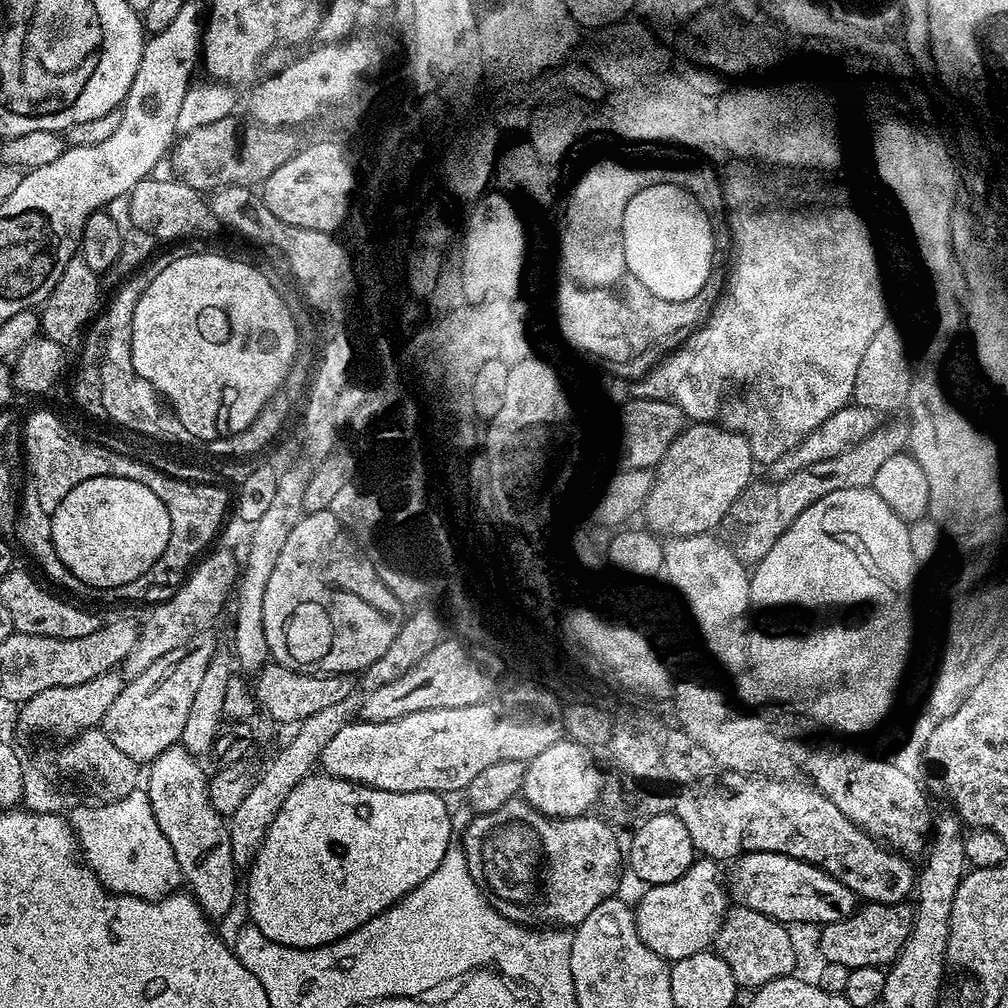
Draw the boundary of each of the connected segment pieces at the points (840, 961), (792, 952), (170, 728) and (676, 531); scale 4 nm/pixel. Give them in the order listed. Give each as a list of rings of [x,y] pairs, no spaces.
[[[865,903],[853,916],[845,920],[839,920],[833,924],[825,924],[819,929],[820,932],[820,956],[824,964],[837,964],[847,968],[861,968],[862,966],[874,966],[884,968],[891,965],[903,952],[904,945],[912,934],[914,920],[911,915],[904,913],[905,909],[891,904]]]
[[[733,907],[725,916],[714,941],[714,951],[726,966],[730,966],[730,974],[734,974],[737,985],[742,988],[761,988],[766,982],[783,976],[791,976],[796,969],[796,948],[792,945],[792,936],[785,925],[774,918],[766,918],[766,914],[758,914],[749,908]]]
[[[197,631],[182,646],[170,650],[170,654],[162,654],[154,666],[131,677],[125,683],[122,694],[118,694],[106,710],[102,731],[110,742],[114,742],[114,746],[118,746],[118,750],[122,750],[122,754],[126,754],[126,758],[151,762],[179,741],[182,726],[186,726],[186,717],[194,703],[194,693],[206,675],[206,666],[210,666],[213,657],[218,654],[215,638],[204,631]]]
[[[689,423],[654,469],[652,489],[644,503],[643,523],[661,538],[702,534],[719,529],[734,498],[738,498],[747,484],[753,483],[752,467],[754,461],[750,442],[746,442],[742,434],[730,432],[719,424]]]

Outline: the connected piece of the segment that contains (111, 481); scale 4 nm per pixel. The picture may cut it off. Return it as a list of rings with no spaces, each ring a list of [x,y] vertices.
[[[96,477],[74,486],[50,514],[60,561],[92,590],[134,582],[158,562],[170,539],[170,518],[150,486],[129,478]]]

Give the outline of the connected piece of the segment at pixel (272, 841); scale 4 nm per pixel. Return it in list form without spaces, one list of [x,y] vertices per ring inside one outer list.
[[[309,774],[304,780],[298,782],[298,786],[294,786],[294,790],[290,790],[290,794],[286,794],[286,802],[282,802],[274,822],[270,822],[270,826],[264,835],[264,841],[257,848],[256,856],[247,869],[247,872],[249,871],[248,916],[252,919],[249,920],[251,927],[262,930],[262,934],[266,938],[291,948],[326,946],[330,942],[358,930],[358,926],[370,922],[370,918],[382,914],[390,906],[394,906],[399,900],[409,896],[422,882],[426,882],[426,878],[430,878],[430,874],[434,874],[434,870],[438,870],[438,862],[442,862],[449,844],[453,843],[454,840],[454,836],[452,836],[452,816],[448,813],[447,802],[444,801],[447,799],[441,793],[383,792],[377,788],[371,788],[365,784],[355,784],[337,776],[316,775]]]

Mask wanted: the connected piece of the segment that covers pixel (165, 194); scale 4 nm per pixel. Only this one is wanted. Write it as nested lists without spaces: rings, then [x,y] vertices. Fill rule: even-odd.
[[[149,178],[139,180],[131,190],[131,200],[132,205],[128,208],[129,214],[132,215],[131,227],[146,230],[151,236],[155,236],[157,241],[184,240],[187,236],[212,236],[218,231],[214,214],[208,209],[208,200],[201,193],[183,184],[179,179],[154,180]]]

